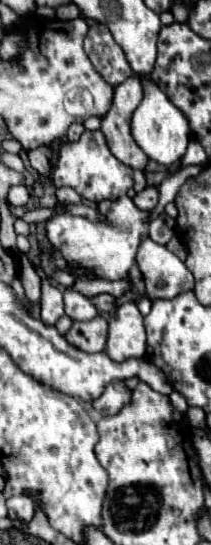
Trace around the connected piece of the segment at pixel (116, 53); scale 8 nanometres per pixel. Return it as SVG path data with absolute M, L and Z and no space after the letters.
M101 23L93 25L85 37L85 53L91 59L93 67L103 75L109 85L119 85L131 77L129 63L125 61L123 49L115 43L109 29Z

